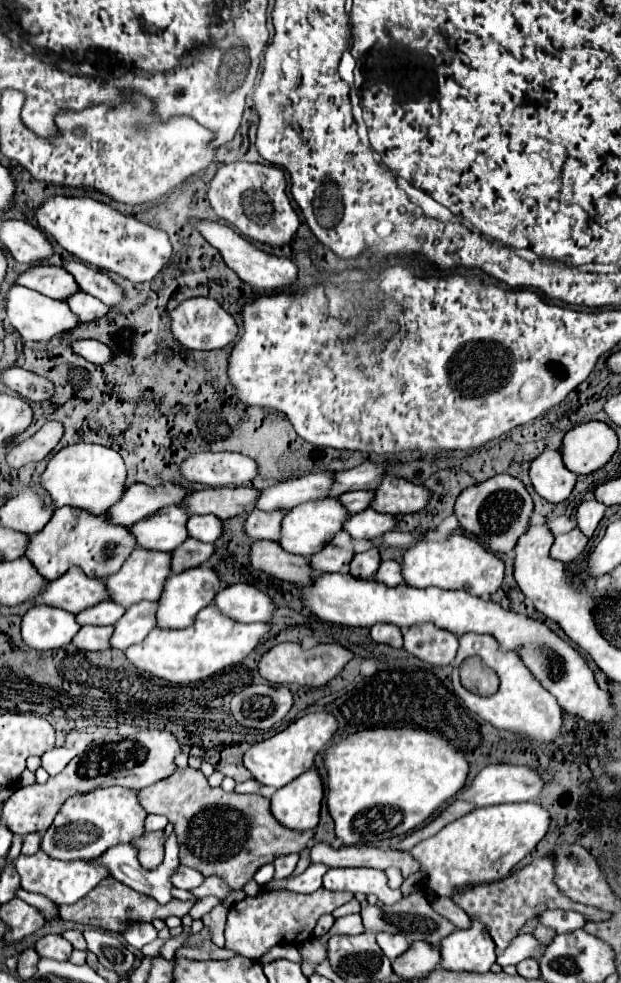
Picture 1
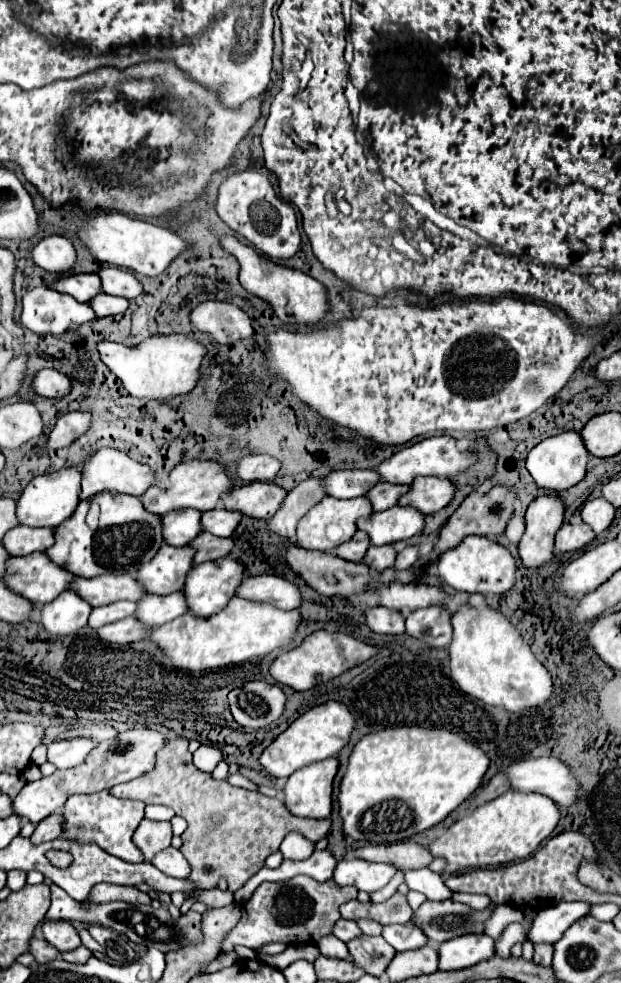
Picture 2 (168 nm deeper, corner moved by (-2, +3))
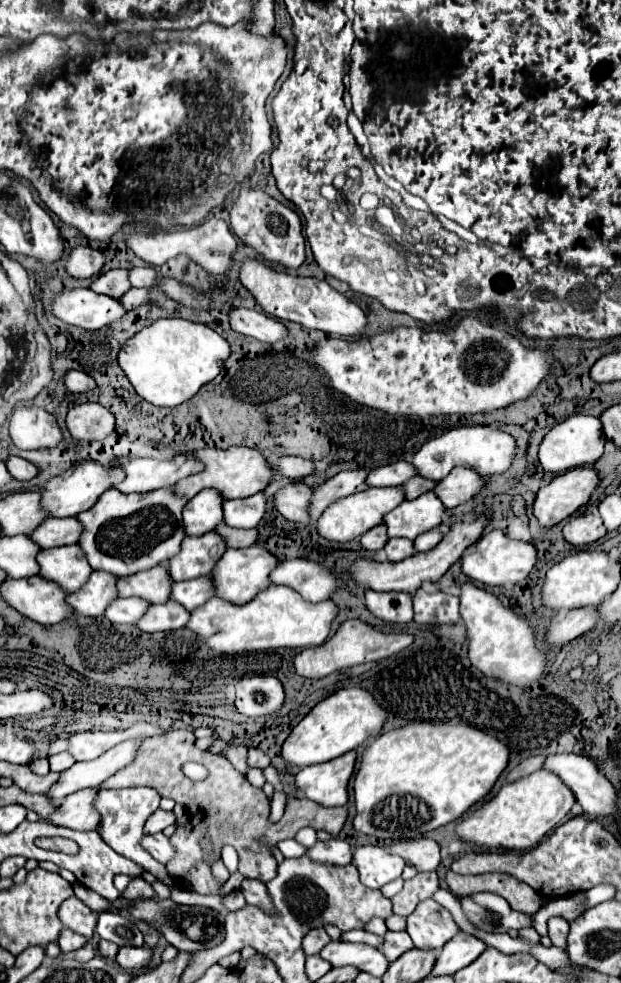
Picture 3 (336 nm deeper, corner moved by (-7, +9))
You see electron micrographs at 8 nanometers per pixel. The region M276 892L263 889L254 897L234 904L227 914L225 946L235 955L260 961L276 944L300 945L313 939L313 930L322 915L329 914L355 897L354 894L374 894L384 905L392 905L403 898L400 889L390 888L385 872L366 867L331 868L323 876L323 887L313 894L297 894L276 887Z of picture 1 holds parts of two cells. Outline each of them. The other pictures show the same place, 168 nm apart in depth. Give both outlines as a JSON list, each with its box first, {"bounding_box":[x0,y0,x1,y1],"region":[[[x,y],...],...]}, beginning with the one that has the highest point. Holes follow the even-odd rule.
[{"bounding_box":[323,867,403,905],"region":[[[366,867],[331,868],[323,876],[323,888],[333,892],[374,894],[384,905],[392,905],[403,898],[400,889],[390,888],[385,872]]]},{"bounding_box":[225,887,355,961],"region":[[[276,887],[276,892],[263,889],[254,897],[247,897],[234,904],[227,914],[225,946],[235,955],[260,961],[276,944],[300,945],[313,939],[313,930],[322,915],[329,914],[355,897],[347,891],[333,892],[320,887],[313,894],[297,894]]]}]

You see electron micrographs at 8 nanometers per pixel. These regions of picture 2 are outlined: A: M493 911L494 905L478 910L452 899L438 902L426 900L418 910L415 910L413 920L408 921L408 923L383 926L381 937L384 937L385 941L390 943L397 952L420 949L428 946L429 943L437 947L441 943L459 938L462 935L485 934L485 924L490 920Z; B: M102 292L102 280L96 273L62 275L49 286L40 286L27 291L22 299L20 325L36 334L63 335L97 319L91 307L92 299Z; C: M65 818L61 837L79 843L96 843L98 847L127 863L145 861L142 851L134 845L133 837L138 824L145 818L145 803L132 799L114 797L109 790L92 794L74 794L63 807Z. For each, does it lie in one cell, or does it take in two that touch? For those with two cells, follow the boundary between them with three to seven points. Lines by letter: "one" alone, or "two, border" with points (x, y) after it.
A: two, border (412, 920), (422, 931), (430, 942)
B: two, border (50, 285), (60, 292), (71, 294), (80, 302), (88, 302), (90, 304)
C: one

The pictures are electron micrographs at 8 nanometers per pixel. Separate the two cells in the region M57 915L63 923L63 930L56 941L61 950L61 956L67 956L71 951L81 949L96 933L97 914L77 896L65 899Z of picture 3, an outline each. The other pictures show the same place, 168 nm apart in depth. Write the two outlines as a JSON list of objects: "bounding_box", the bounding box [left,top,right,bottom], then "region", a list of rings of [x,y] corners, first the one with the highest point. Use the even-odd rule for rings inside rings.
[{"bounding_box":[57,896,97,940],"region":[[[77,896],[65,899],[61,903],[57,915],[63,923],[63,928],[70,929],[88,940],[96,933],[97,914],[82,903]]]},{"bounding_box":[56,928,88,956],"region":[[[63,928],[56,944],[61,950],[61,956],[67,956],[71,951],[81,949],[87,942],[88,939],[86,937],[82,937],[82,935],[74,933],[73,931],[70,931],[70,929]]]}]

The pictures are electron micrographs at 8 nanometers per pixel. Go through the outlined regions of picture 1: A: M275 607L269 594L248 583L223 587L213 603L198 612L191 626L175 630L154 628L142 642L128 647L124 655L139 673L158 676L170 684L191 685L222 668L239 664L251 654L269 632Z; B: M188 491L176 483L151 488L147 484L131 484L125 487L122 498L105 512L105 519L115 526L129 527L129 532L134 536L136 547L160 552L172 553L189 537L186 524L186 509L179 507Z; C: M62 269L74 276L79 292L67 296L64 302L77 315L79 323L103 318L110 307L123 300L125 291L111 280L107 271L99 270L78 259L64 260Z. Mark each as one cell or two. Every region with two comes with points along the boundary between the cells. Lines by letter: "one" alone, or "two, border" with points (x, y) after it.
A: two, border (213, 602), (223, 615), (236, 621), (243, 623), (252, 623), (254, 621), (268, 622)
B: two, border (178, 505), (162, 507), (142, 517), (129, 527)
C: two, border (79, 291), (85, 291), (93, 295), (109, 307)

